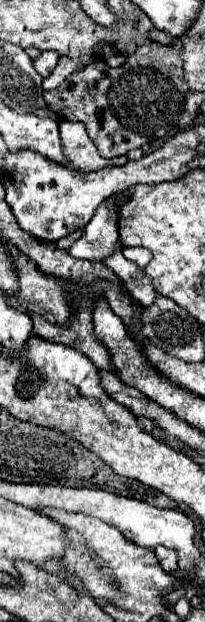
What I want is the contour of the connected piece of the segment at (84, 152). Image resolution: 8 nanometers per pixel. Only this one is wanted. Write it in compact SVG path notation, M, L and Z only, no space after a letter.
M62 121L60 123L60 139L62 139L62 151L68 159L68 163L76 171L98 171L108 165L124 165L129 160L126 154L112 159L100 157L96 145L90 141L82 123Z

